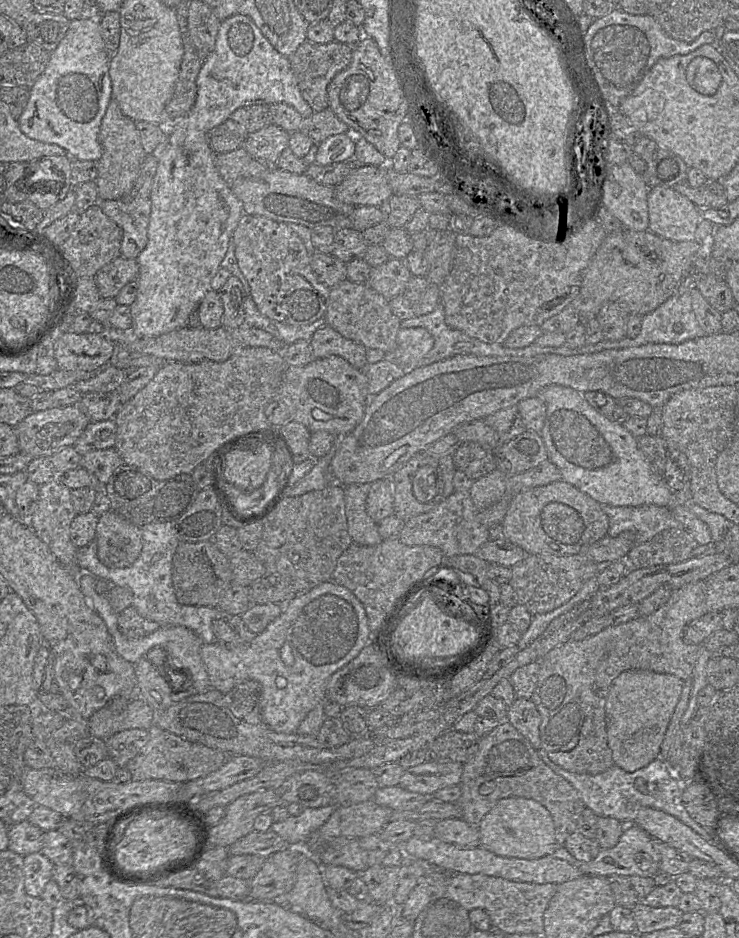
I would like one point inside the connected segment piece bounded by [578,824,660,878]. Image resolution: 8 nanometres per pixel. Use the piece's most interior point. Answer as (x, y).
(634, 855)

